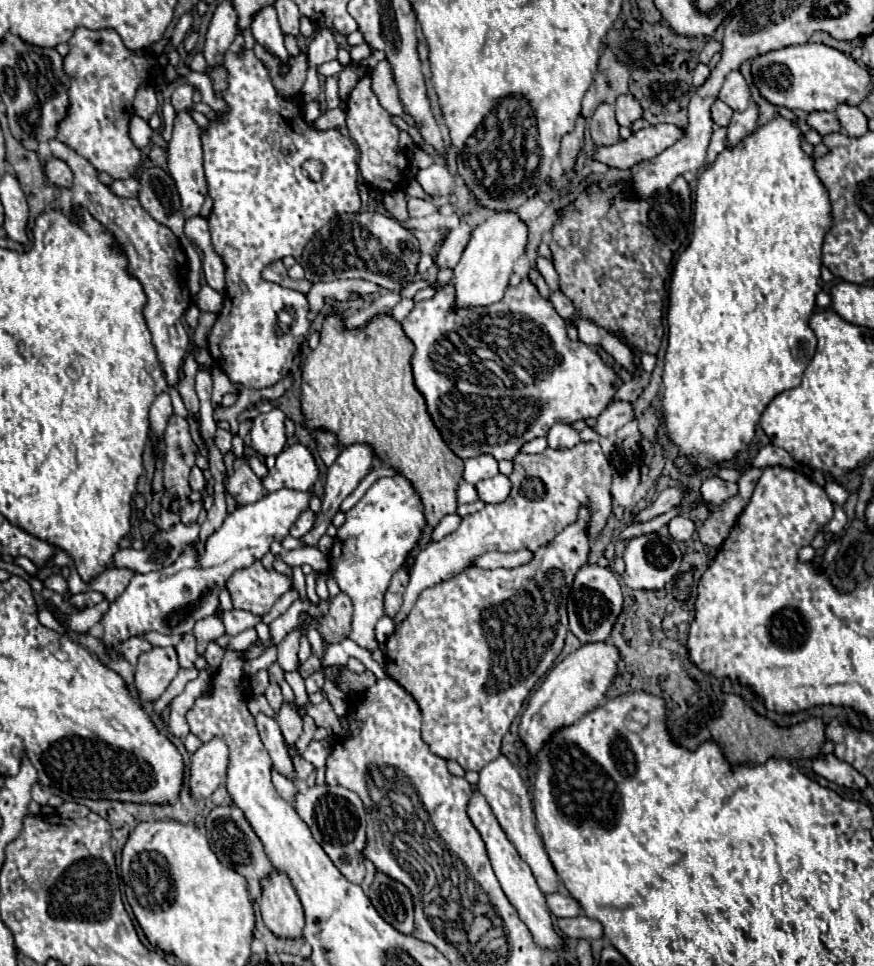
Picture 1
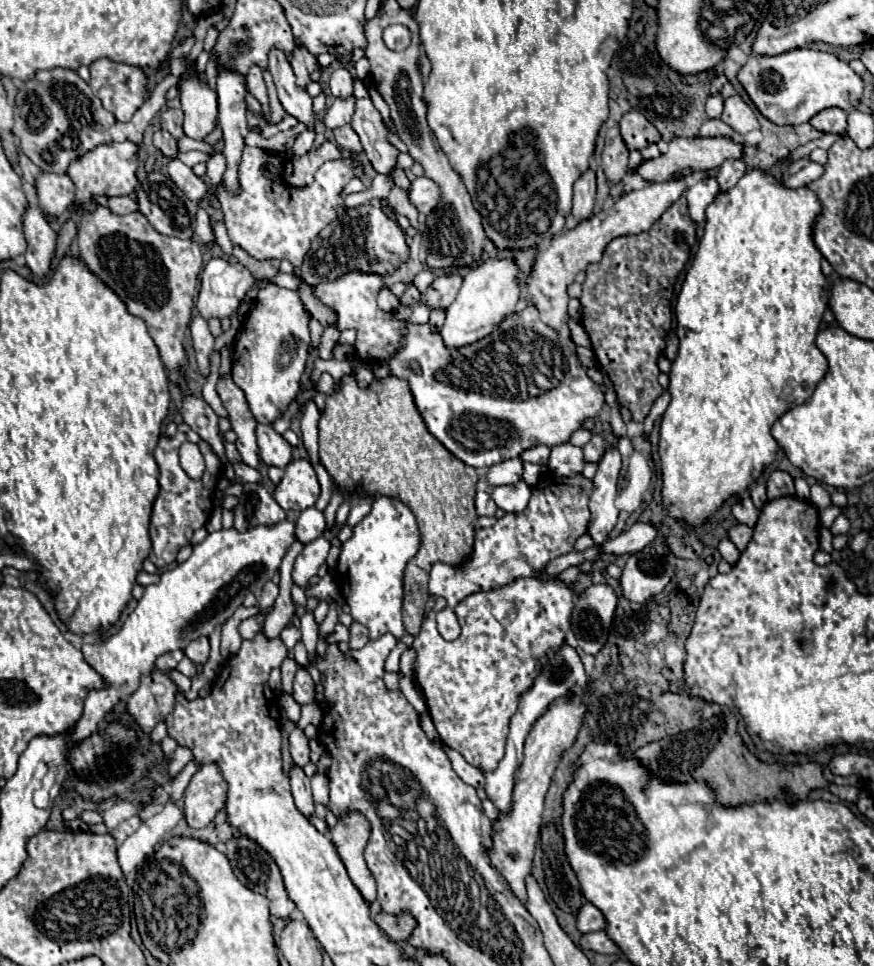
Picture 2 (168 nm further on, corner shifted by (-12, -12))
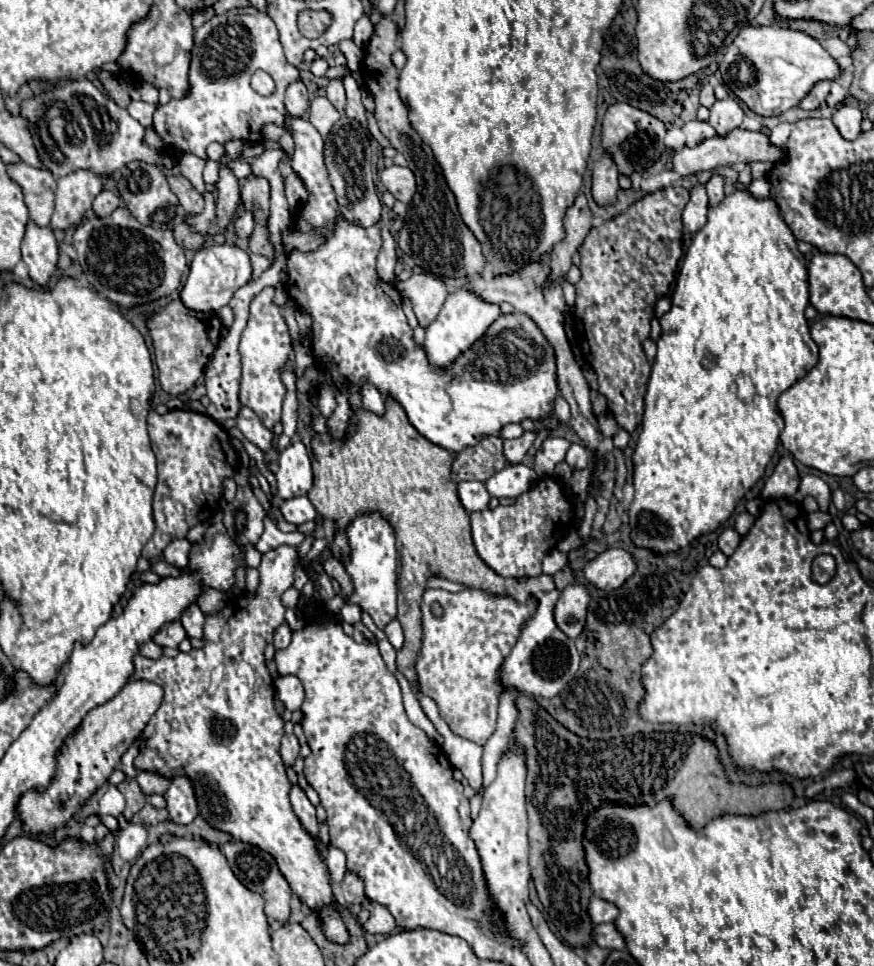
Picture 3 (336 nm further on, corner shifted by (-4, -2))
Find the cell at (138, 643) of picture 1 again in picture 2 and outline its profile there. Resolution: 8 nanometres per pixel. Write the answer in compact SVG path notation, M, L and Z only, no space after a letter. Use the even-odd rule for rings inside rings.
M180 651L180 658L178 654L167 652L162 655L162 657L158 657L158 661L156 661L156 667L160 669L160 671L164 671L164 669L174 669L176 665L178 665L179 661L183 658L183 653Z

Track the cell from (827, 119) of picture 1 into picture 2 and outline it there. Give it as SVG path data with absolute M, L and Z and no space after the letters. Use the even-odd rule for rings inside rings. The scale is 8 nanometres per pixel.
M838 107L824 109L810 119L810 125L816 127L818 131L824 131L824 133L844 131L846 129L846 111L842 111Z

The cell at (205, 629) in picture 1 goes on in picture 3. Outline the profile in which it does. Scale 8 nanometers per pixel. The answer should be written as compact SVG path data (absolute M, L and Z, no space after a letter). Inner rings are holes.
M138 771L136 781L140 783L144 795L152 795L152 793L164 793L170 787L170 779L166 779L164 775L158 775L156 771Z

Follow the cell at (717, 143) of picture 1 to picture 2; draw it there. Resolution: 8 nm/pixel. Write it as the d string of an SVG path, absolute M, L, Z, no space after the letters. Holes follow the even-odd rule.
M706 177L698 181L694 187L688 187L686 199L694 223L706 223L706 207L716 199L716 195L718 195L718 183L714 177Z

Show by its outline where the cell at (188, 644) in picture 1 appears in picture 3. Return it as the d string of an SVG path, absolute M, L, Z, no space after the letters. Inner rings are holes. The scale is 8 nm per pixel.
M190 605L184 613L182 613L182 625L188 633L188 637L202 637L204 635L204 615L200 611L198 605Z

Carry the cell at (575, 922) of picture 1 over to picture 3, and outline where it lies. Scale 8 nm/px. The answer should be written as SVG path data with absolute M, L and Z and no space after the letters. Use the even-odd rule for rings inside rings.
M602 923L602 925L594 925L592 927L592 941L598 947L606 947L606 949L624 949L624 937L618 933L618 929L614 931L614 923Z

